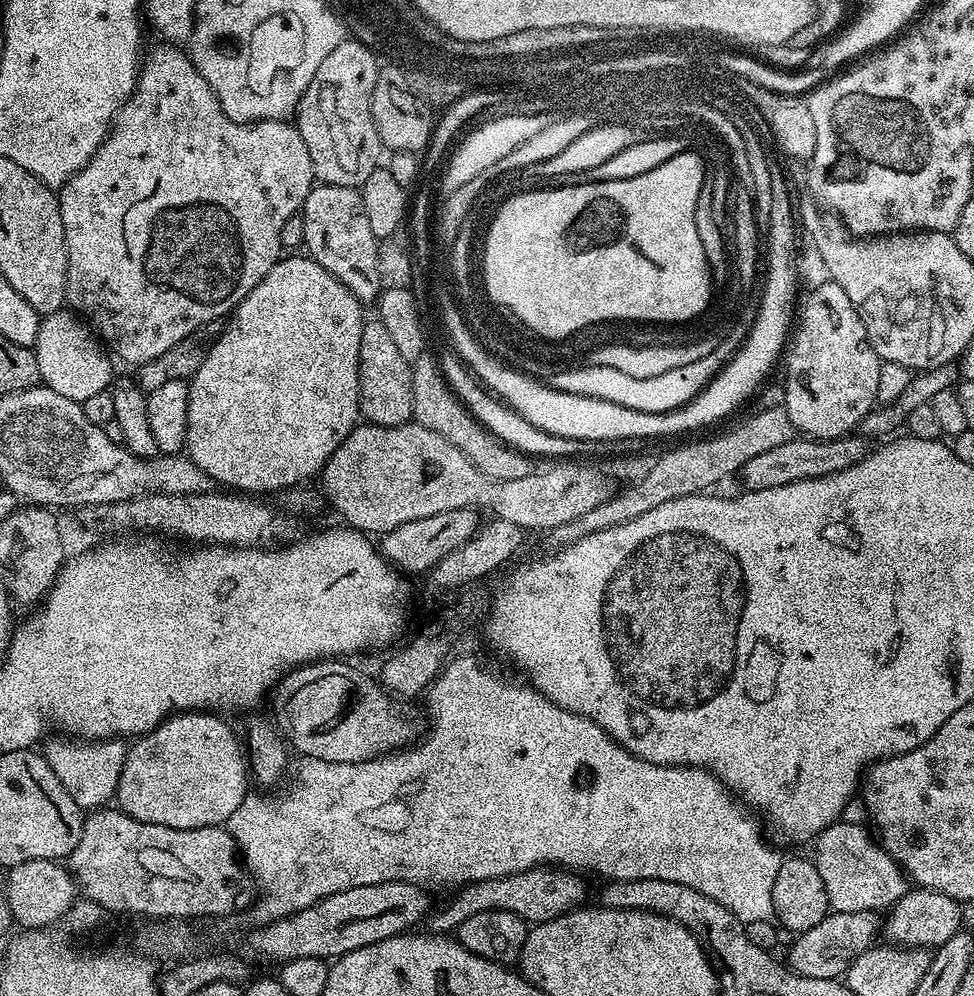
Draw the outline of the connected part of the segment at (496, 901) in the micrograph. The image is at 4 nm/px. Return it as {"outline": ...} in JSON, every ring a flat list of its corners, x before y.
{"outline":[[541,866,502,878,466,884,457,891,460,893,449,904,442,905,437,912,435,909,427,917,426,928,429,933,437,936,448,936,455,933,456,929,462,926,462,922,466,922,466,918,482,914,482,910,510,910,510,914,518,914,518,918,528,921,529,925,541,924,571,912,573,908,579,908,585,903,584,884,579,879,583,880,575,871]]}

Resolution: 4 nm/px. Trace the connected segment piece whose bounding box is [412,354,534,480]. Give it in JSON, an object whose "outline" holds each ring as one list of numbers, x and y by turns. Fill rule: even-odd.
{"outline":[[431,354,418,357,412,364,412,389,415,423,434,430,434,434,442,434,446,442,458,446,458,450,462,450,462,454,466,454,466,458,470,458,470,462,482,470,482,474,490,474,490,478,495,480,513,480,526,478,534,471,533,457,497,438,472,415,467,405,452,391,441,365,436,364]]}

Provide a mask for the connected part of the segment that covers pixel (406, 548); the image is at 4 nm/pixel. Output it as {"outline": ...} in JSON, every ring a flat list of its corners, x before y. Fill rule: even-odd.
{"outline":[[463,508,462,510,446,510,446,514,430,514,430,518,417,518,414,522,406,522,398,526,392,532,383,533,379,551,388,557,389,564,393,568,403,569,408,572,431,573,432,569,440,563,446,554,458,550,471,540,472,535,480,531,482,527,481,513,475,508]]}

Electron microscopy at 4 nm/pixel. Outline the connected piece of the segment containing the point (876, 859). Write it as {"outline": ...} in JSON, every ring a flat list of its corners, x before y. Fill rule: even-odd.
{"outline":[[831,824,829,828,821,830,814,843,814,867,822,878,822,886,826,886,831,911,888,910,909,891,910,881,900,863,884,849,884,845,878,842,877,837,864,824]]}

